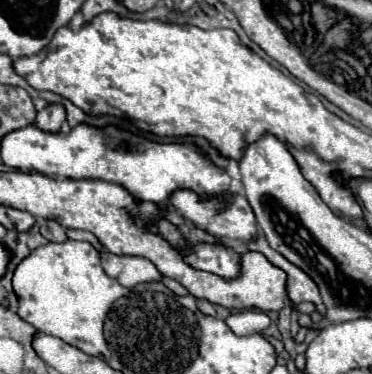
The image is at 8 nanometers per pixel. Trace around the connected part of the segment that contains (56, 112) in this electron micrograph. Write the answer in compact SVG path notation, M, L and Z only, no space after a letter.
M60 103L46 105L36 115L36 127L40 127L42 131L50 131L50 133L60 131L60 125L64 121L66 121L66 111L64 111L64 105L60 105Z

